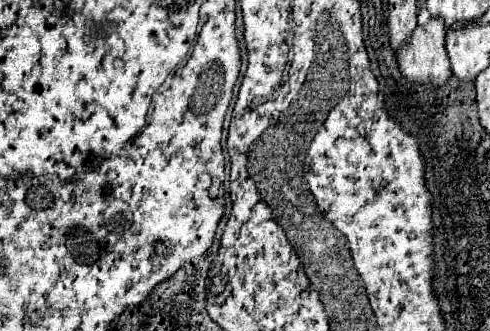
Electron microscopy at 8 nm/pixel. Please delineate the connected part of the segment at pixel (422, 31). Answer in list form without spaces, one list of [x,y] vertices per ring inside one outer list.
[[[432,17],[426,25],[418,25],[398,51],[400,71],[414,81],[444,85],[452,75],[444,37],[446,25],[440,17]]]

